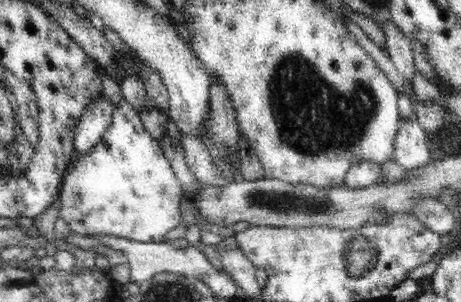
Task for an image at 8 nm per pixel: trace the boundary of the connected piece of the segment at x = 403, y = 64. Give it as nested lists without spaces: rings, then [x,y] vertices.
[[[386,22],[382,31],[386,38],[386,53],[396,66],[398,74],[402,78],[412,80],[416,69],[414,69],[414,54],[410,49],[409,38],[406,38],[393,22]]]

